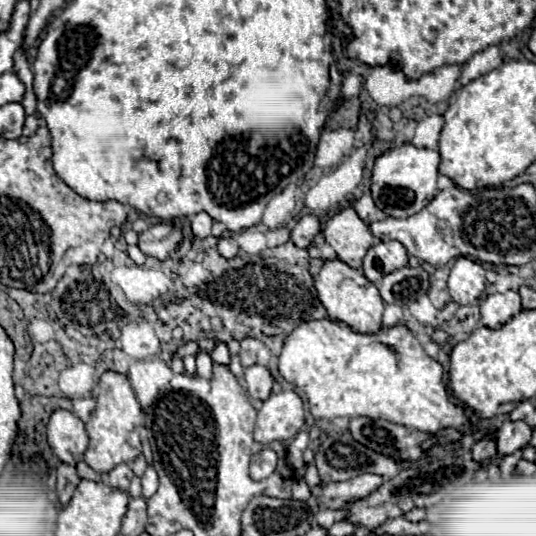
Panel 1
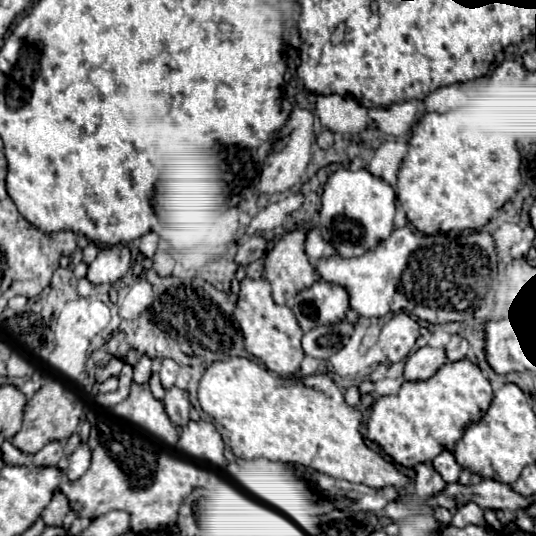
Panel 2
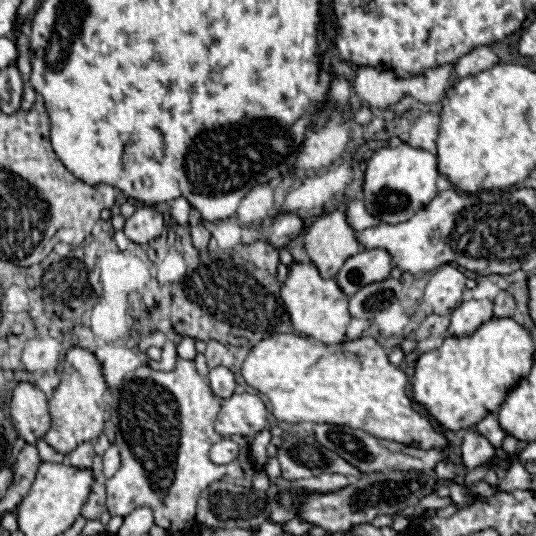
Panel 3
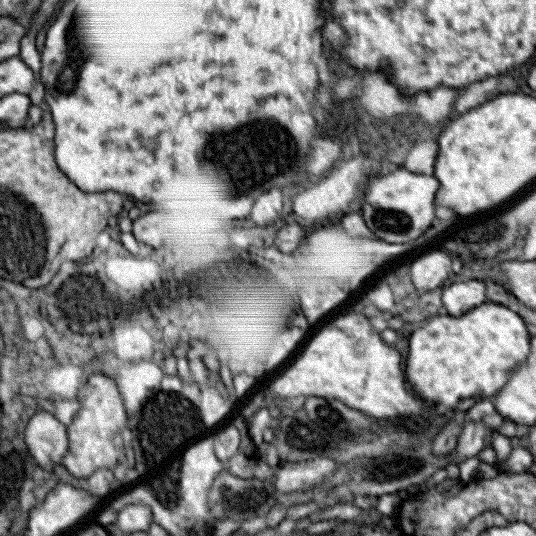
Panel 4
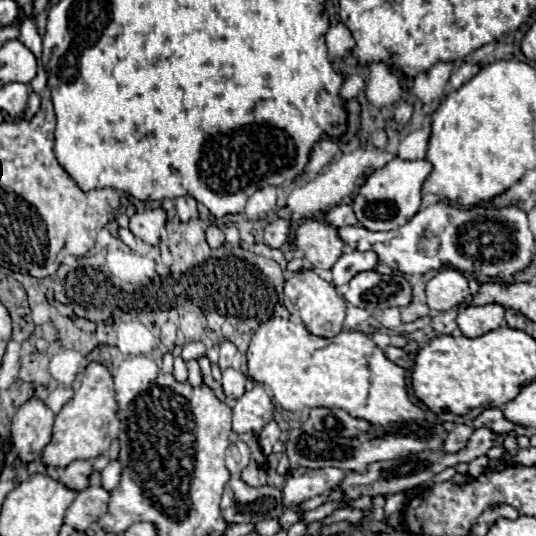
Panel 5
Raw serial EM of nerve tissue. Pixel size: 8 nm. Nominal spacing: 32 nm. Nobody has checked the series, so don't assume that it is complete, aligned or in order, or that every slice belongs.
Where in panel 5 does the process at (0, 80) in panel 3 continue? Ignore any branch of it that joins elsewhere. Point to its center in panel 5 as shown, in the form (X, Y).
(12, 99)

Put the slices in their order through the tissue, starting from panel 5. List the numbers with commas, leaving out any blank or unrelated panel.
5, 4, 1, 3, 2

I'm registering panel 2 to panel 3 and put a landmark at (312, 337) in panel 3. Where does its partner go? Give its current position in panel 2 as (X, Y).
(265, 364)

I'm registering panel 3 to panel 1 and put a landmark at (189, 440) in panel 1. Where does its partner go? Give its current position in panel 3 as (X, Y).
(152, 424)

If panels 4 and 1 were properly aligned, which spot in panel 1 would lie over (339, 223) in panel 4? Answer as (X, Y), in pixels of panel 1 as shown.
(349, 207)

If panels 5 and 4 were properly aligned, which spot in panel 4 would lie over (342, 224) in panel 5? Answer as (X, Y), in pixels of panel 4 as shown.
(353, 234)

